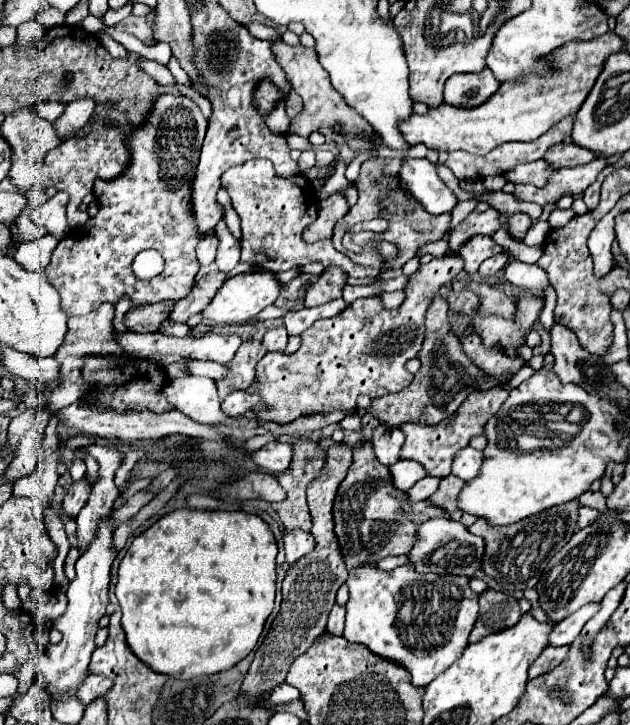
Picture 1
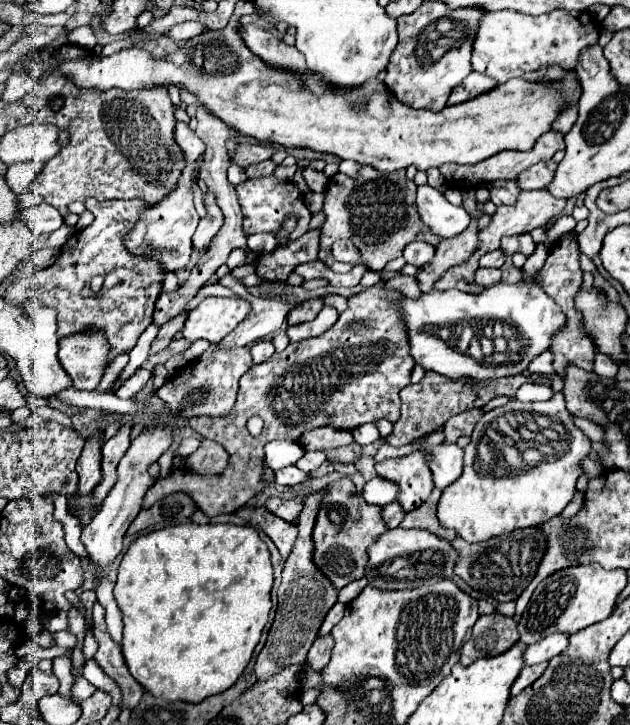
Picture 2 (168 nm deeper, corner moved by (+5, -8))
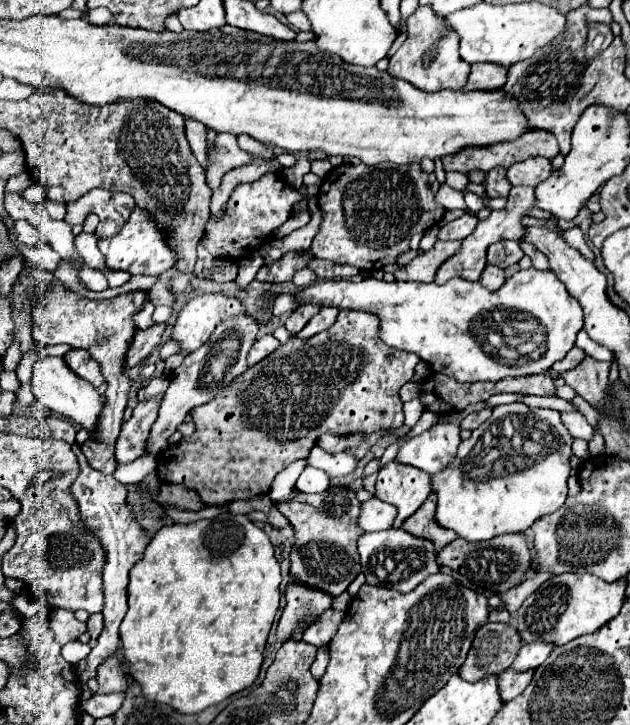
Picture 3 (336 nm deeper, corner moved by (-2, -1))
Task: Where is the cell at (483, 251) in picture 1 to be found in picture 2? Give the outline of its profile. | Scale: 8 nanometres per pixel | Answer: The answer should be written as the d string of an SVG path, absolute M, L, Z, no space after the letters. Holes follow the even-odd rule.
M500 249L480 257L480 267L502 267L502 263L504 263L504 253Z

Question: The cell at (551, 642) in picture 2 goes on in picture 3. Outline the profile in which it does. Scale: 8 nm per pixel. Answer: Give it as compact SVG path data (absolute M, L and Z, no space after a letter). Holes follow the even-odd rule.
M531 642L531 644L523 644L517 658L513 660L511 668L515 672L527 672L531 668L537 668L545 662L545 658L551 652L551 644L539 644L539 642Z

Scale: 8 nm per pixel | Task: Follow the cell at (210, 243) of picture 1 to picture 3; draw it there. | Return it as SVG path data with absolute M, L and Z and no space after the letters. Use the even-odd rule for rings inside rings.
M217 134L217 138L213 140L213 152L207 158L207 184L209 188L219 188L221 178L225 176L225 172L249 164L251 160L255 160L251 154L243 152L237 144L237 138L231 134Z

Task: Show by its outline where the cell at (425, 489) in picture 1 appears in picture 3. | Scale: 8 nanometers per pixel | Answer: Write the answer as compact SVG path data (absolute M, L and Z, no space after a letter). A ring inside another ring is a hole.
M371 498L361 504L357 524L365 532L379 532L379 530L389 530L391 520L395 520L395 508L391 508L391 504L387 502Z

